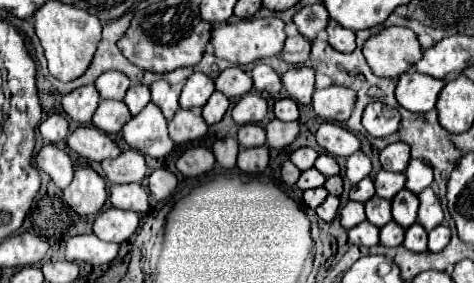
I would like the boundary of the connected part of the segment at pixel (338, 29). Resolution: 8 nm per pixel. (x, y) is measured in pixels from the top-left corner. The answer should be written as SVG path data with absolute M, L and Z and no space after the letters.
M334 21L328 23L326 31L330 35L328 41L330 41L330 45L336 51L340 51L340 53L352 53L354 51L354 47L356 47L356 35L354 35L354 31L350 31L350 29L342 27L340 23L334 23Z

